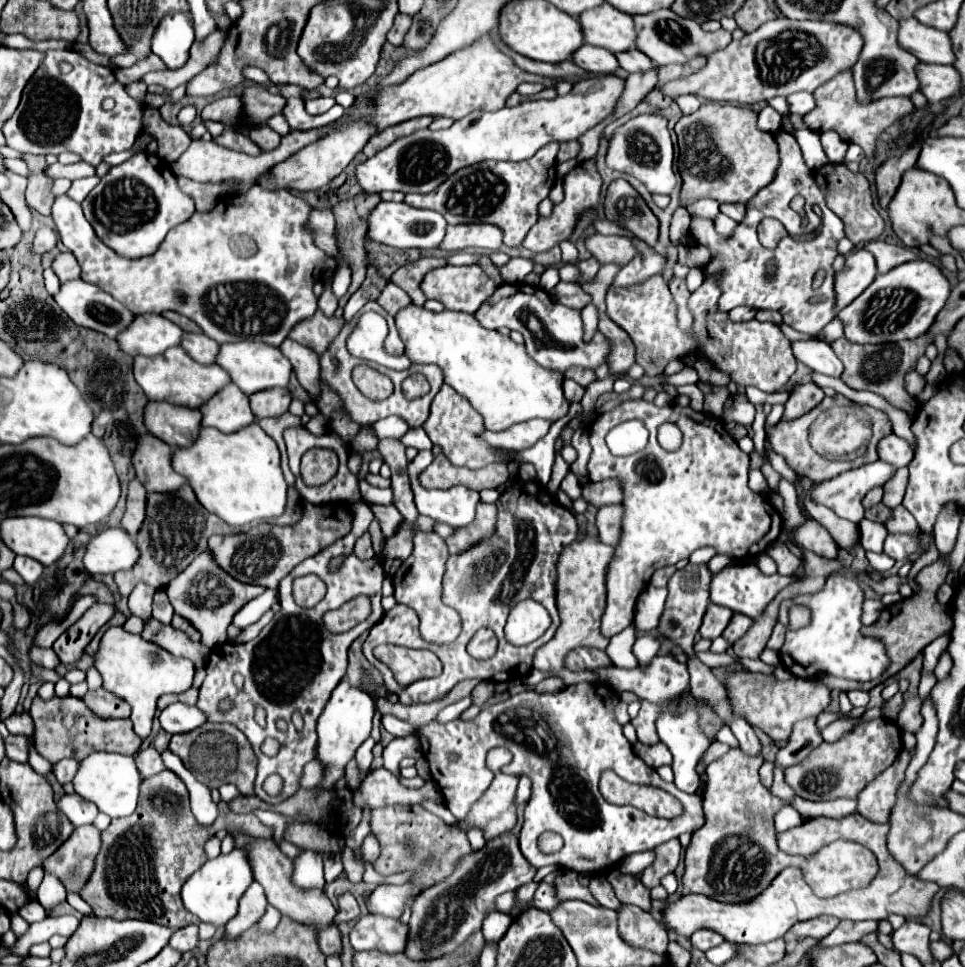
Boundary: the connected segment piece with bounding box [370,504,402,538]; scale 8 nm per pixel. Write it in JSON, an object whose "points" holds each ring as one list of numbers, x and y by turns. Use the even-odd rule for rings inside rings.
{"points":[[372,504,370,508,372,508,374,516,376,516,378,522,380,522,380,528,382,528,384,538,390,538,390,536,398,530,398,526,400,526,400,522,402,522,402,514,400,514,392,504,390,504,390,506]]}

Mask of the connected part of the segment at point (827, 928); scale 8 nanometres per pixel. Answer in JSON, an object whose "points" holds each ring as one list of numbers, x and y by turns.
{"points":[[818,916,818,918,812,918,812,920,806,920,806,922,798,922,792,926,792,932,798,934,800,938,814,938,814,940,822,940,826,938,838,924,840,920,834,918,834,916]]}

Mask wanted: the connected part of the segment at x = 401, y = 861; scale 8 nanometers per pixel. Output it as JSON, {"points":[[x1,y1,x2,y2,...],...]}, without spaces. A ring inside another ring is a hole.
{"points":[[422,806,374,808,370,828,378,836,382,846,382,854,374,862,376,872,388,876,412,870,414,876,410,878,410,884,420,886,422,890,448,878,454,872,456,864,472,852,464,832,452,830,442,818,426,812]]}

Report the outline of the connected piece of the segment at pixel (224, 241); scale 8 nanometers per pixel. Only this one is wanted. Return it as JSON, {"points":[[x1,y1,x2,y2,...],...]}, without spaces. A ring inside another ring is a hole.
{"points":[[254,186,248,194,224,196,210,212,196,212,190,220,168,232,158,252,138,260,122,258,104,242,100,242,92,226,84,218,80,204,66,194,56,198,52,206,52,218,62,244,76,256,82,268,82,280,100,286,112,298,122,302,132,314,160,314,164,310,174,310,194,320,202,328,202,332,208,338,218,340,218,344,258,340,270,346,280,346,292,326,312,316,318,308,313,287,321,278,322,260,326,258,326,254,304,230,310,210,312,208,302,198,294,196,288,190,266,192,264,188],[266,288,270,288,270,292,278,296,274,304,266,304]]}

